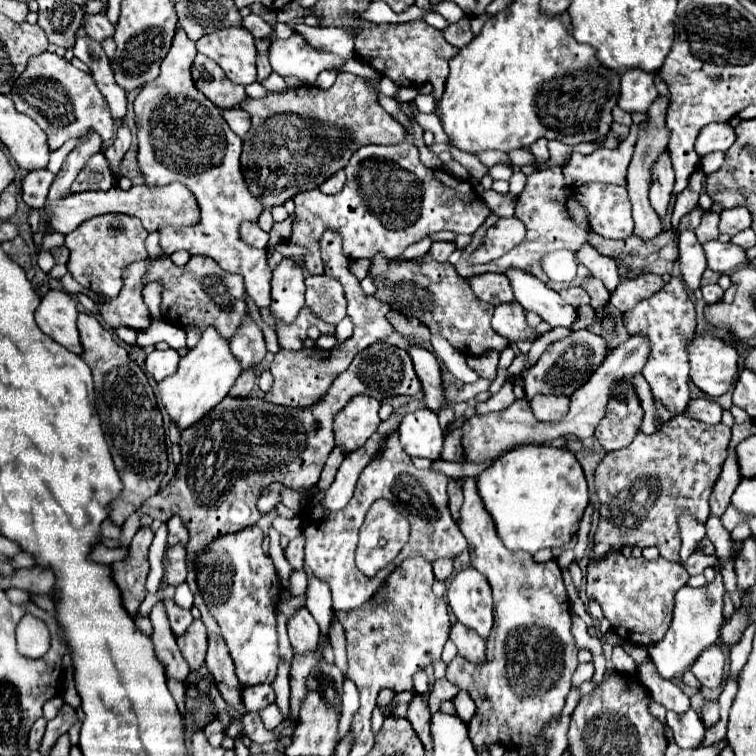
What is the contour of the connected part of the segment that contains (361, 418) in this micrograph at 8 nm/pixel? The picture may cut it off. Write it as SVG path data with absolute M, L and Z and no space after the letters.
M355 396L343 406L333 420L333 432L335 432L335 444L345 452L351 454L353 450L361 448L377 430L381 424L377 412L379 402L371 396Z

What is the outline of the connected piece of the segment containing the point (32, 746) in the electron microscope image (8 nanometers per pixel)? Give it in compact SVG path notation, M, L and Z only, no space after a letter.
M41 716L35 724L33 724L33 728L31 728L31 732L29 732L29 750L39 750L39 744L41 744L41 738L43 738L43 734L45 734L45 726L47 726L47 720Z

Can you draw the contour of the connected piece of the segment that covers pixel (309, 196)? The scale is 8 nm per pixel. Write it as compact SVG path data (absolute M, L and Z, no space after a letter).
M395 144L395 146L361 146L345 166L347 172L347 186L343 192L335 196L325 196L319 190L309 190L297 194L295 200L295 220L293 220L293 234L291 244L305 244L309 246L311 254L303 258L305 268L311 274L323 272L323 260L319 256L319 238L321 232L333 228L343 238L343 250L349 260L355 258L375 258L375 254L385 254L387 258L397 258L401 252L411 246L413 242L429 236L431 232L449 230L455 234L473 234L483 220L491 214L485 200L473 190L469 182L457 180L443 170L433 170L421 164L419 150L413 144Z

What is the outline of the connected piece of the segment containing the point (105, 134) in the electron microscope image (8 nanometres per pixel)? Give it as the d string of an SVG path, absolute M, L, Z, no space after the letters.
M43 52L35 58L29 58L27 68L17 78L11 90L11 100L15 102L15 108L19 112L31 116L49 136L51 150L61 148L69 138L79 138L89 128L95 128L95 132L101 134L103 142L115 136L115 122L93 78L77 70L71 62L67 62L57 54Z

